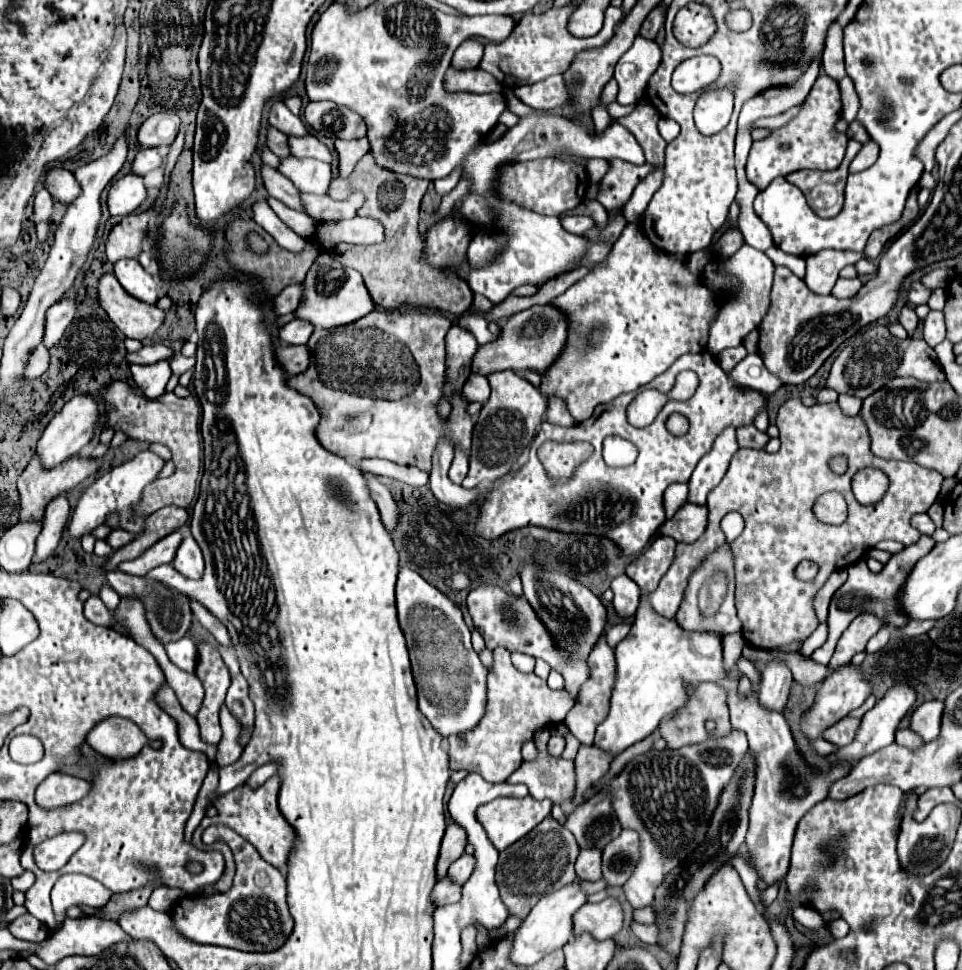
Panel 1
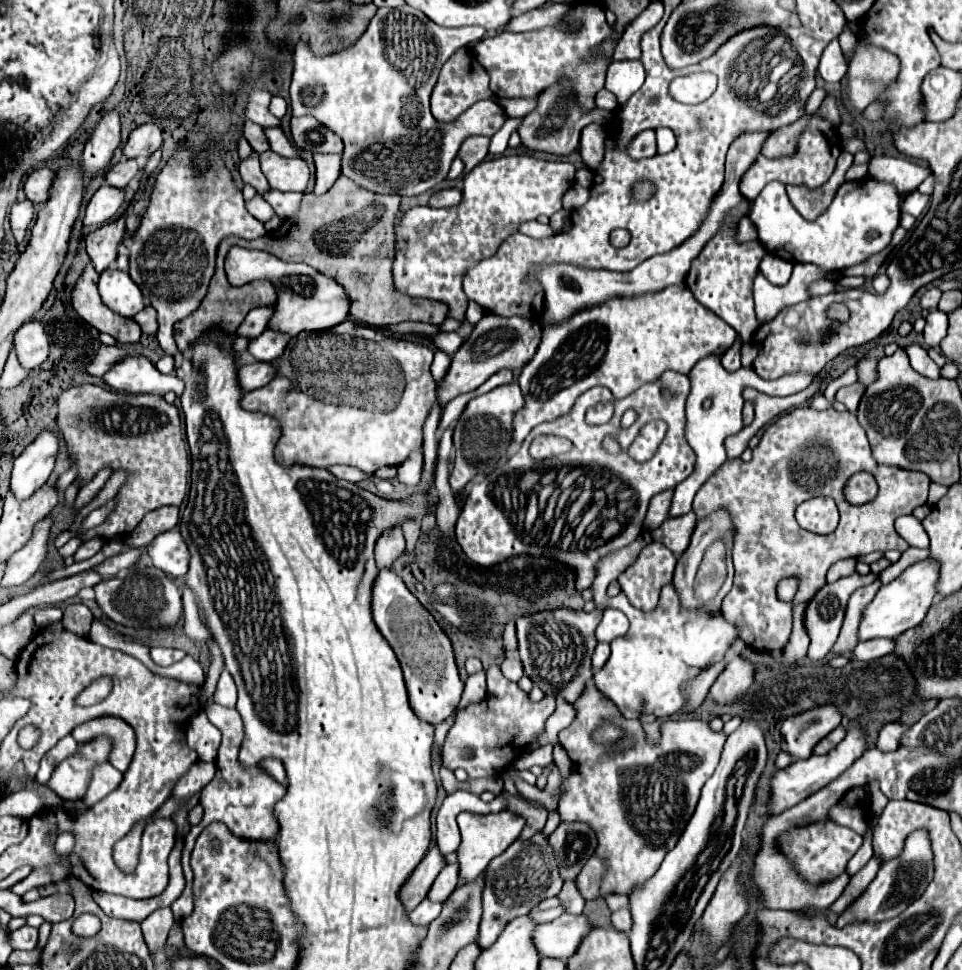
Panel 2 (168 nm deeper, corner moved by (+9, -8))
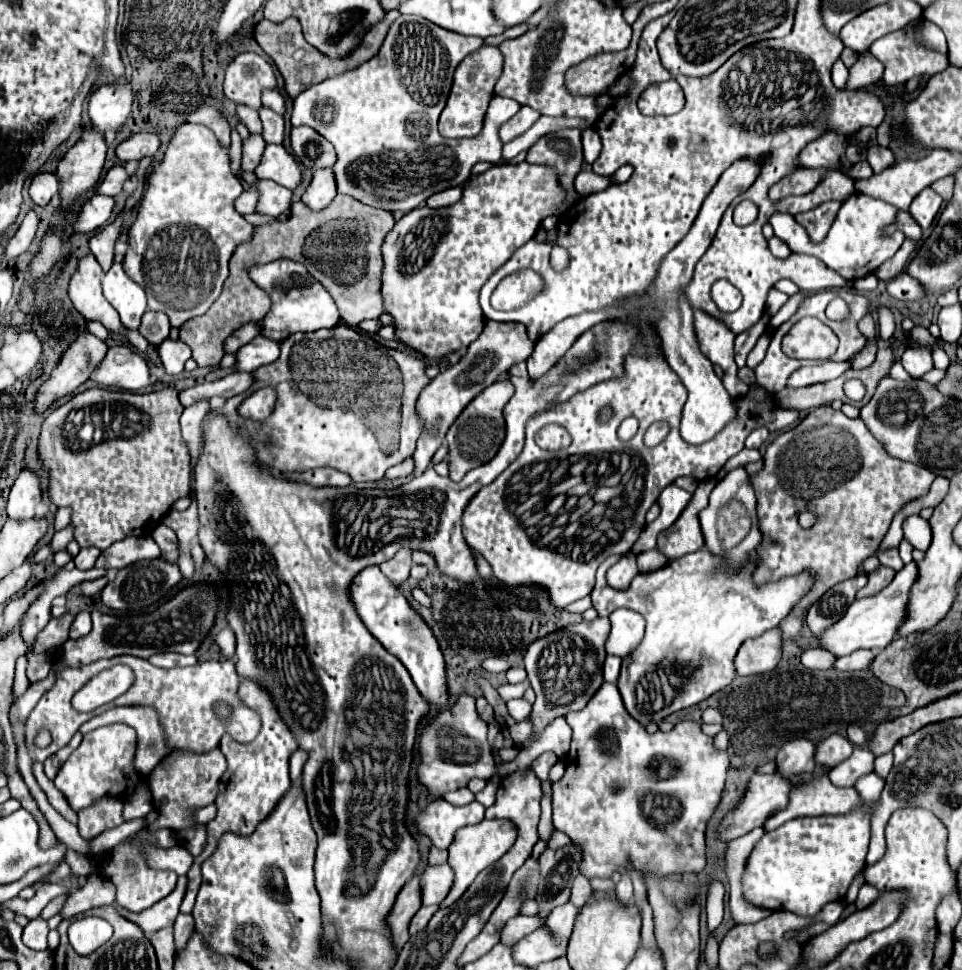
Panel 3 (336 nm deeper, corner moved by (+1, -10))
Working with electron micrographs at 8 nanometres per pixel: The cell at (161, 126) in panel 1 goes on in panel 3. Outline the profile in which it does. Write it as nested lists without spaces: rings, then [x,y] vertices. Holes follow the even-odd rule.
[[[132,134],[128,140],[118,144],[116,156],[122,162],[140,160],[144,156],[154,156],[158,148],[160,148],[160,140],[156,134]]]

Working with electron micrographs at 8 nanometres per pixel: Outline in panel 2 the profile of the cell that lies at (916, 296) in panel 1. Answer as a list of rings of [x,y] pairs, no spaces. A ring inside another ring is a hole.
[[[930,288],[930,290],[926,290],[922,296],[920,296],[920,306],[924,308],[924,310],[934,310],[936,306],[938,306],[938,300],[940,300],[940,290],[938,288]]]

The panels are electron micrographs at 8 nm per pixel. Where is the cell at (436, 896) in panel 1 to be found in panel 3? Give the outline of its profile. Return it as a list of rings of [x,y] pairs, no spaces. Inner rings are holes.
[[[422,906],[416,914],[414,914],[414,920],[410,920],[410,934],[416,934],[420,932],[422,928],[426,928],[428,920],[432,918],[432,914],[438,910],[438,906]]]

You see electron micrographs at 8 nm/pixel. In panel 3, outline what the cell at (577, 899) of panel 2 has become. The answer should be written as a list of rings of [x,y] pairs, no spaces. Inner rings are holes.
[[[564,904],[564,906],[558,906],[554,908],[548,918],[546,918],[546,928],[556,934],[556,936],[562,936],[562,938],[570,938],[572,934],[572,926],[574,926],[574,920],[576,920],[576,914],[578,914],[578,908],[574,904]]]

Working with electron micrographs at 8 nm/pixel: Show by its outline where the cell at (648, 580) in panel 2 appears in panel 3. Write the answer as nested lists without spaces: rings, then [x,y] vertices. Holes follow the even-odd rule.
[[[648,550],[638,554],[638,570],[640,572],[652,572],[662,568],[668,562],[668,558],[664,554],[660,554],[658,550]]]

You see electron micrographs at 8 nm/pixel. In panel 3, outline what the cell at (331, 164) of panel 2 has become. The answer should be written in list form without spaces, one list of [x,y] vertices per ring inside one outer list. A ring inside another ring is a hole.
[[[322,168],[322,170],[314,170],[312,174],[312,182],[306,188],[306,192],[302,194],[302,202],[312,208],[312,210],[324,210],[332,198],[336,196],[336,182],[334,182],[334,174],[332,168]]]

